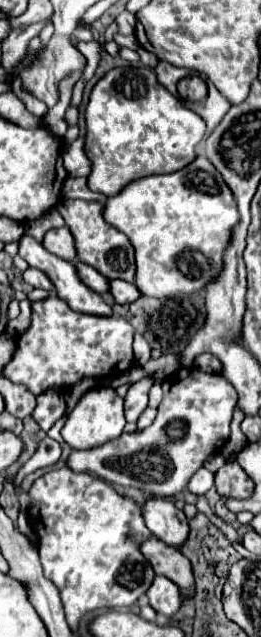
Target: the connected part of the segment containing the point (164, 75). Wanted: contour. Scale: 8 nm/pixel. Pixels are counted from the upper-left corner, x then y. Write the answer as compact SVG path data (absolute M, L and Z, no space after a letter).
M158 61L156 65L156 75L158 75L158 81L162 81L162 85L166 85L166 89L170 93L176 93L176 83L186 77L190 73L190 69L180 69L180 67L174 67L166 61Z

